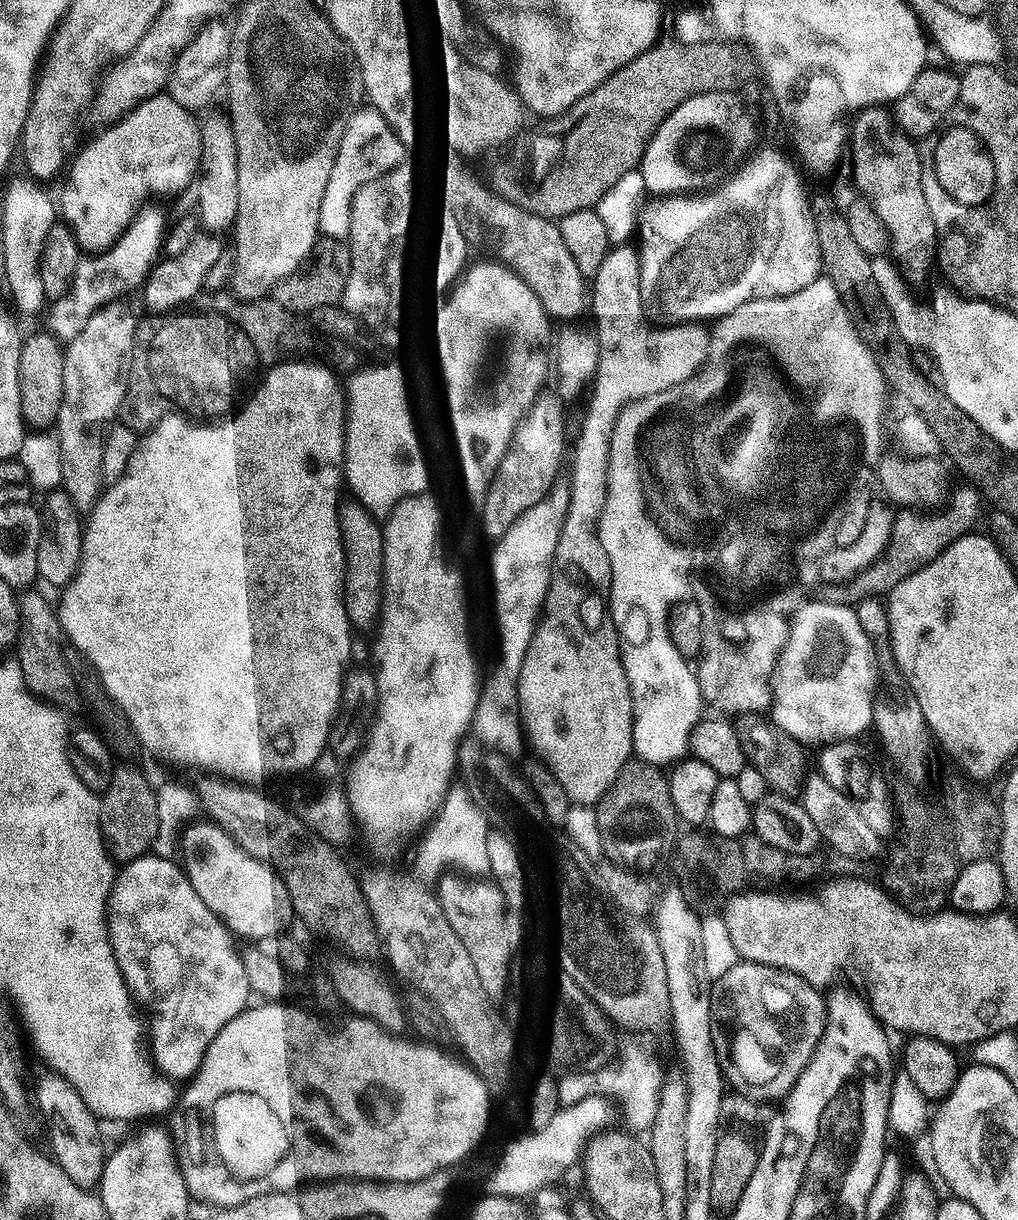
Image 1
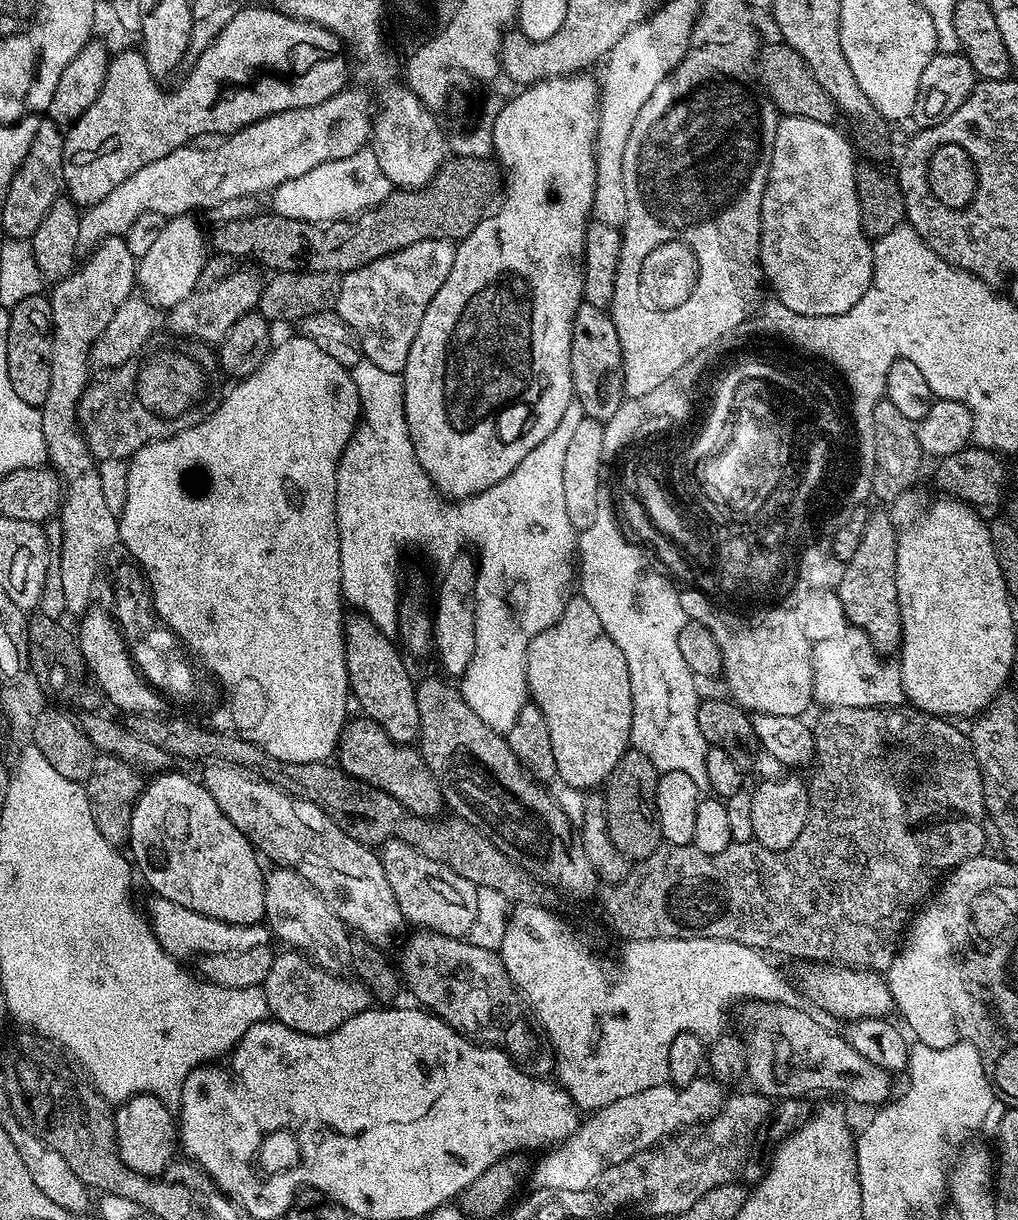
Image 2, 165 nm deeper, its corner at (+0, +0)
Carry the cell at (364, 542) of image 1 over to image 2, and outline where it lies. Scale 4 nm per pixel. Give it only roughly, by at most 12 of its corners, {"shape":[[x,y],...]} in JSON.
{"shape":[[363,612],[344,618],[351,695],[395,744],[420,735],[416,684]]}

